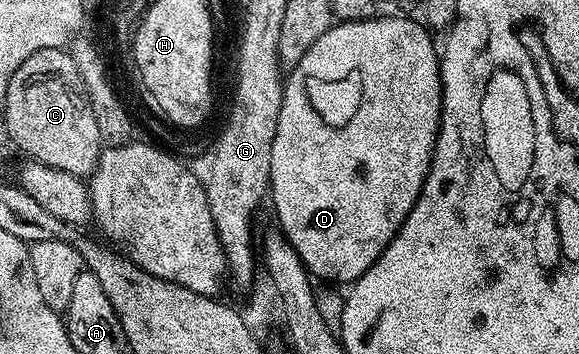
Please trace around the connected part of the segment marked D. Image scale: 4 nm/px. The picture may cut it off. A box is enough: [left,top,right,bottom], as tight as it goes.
[269,16,443,284]

